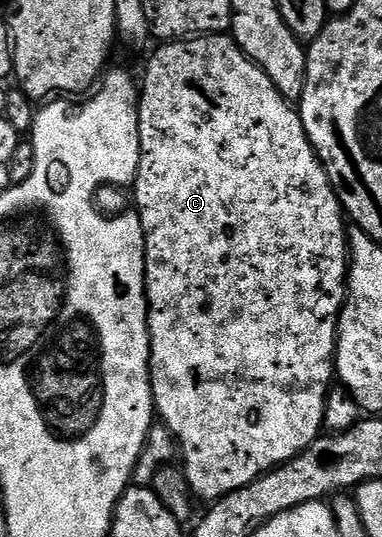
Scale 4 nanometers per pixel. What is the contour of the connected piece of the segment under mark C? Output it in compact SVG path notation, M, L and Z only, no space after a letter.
M225 33L212 34L209 36L191 36L185 40L170 40L162 46L150 58L146 66L146 79L140 82L140 97L138 100L138 131L140 132L140 164L138 174L134 177L132 191L134 190L134 202L136 212L142 221L144 236L146 237L146 315L150 325L150 387L154 397L154 409L160 422L165 429L182 445L181 465L186 471L186 479L190 485L190 491L195 499L213 504L220 498L227 498L234 490L244 488L252 484L263 474L269 474L277 470L279 466L291 462L298 454L303 454L307 448L323 433L326 421L326 401L330 391L336 382L336 367L334 364L334 351L338 348L338 316L342 312L342 306L348 297L348 271L350 268L350 247L348 245L348 218L342 208L342 202L336 196L328 176L324 172L322 162L314 154L312 144L304 132L301 113L292 108L291 103L268 80L268 76L261 68L247 58L233 37Z

